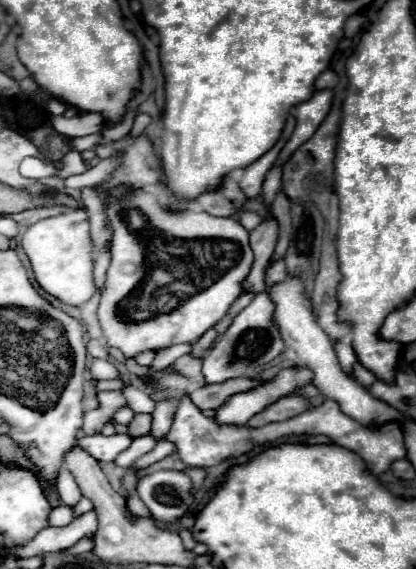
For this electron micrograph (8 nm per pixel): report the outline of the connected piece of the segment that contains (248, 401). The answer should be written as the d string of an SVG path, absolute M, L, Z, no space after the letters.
M302 366L282 368L272 380L260 382L252 390L230 396L220 408L214 410L214 420L222 426L246 426L248 420L274 402L296 394L310 384L310 372Z

